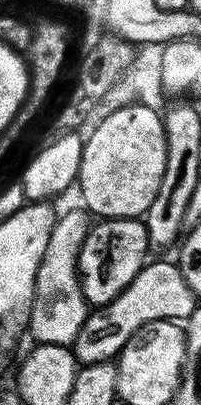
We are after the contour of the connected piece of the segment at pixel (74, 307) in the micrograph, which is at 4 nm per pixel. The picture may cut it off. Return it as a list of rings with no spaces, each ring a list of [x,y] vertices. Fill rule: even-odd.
[[[87,211],[68,212],[59,217],[50,234],[50,242],[46,246],[46,254],[42,254],[42,262],[36,275],[36,289],[32,313],[28,319],[28,332],[36,344],[63,344],[70,346],[76,341],[78,330],[86,322],[90,305],[84,298],[80,285],[78,265],[80,251],[88,237],[90,216]]]

